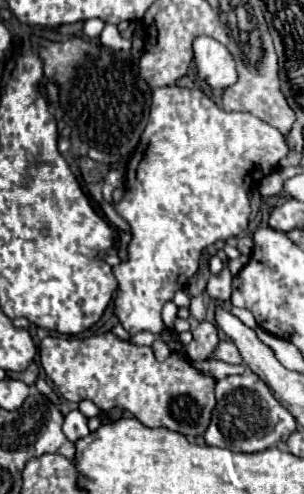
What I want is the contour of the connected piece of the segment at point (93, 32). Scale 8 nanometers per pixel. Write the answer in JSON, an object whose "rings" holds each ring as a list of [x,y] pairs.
{"rings":[[[98,18],[88,19],[88,21],[84,21],[84,29],[82,29],[82,31],[84,31],[84,33],[88,33],[90,37],[98,37],[98,35],[102,33],[104,25],[106,25],[106,23],[104,23],[102,19]]]}

